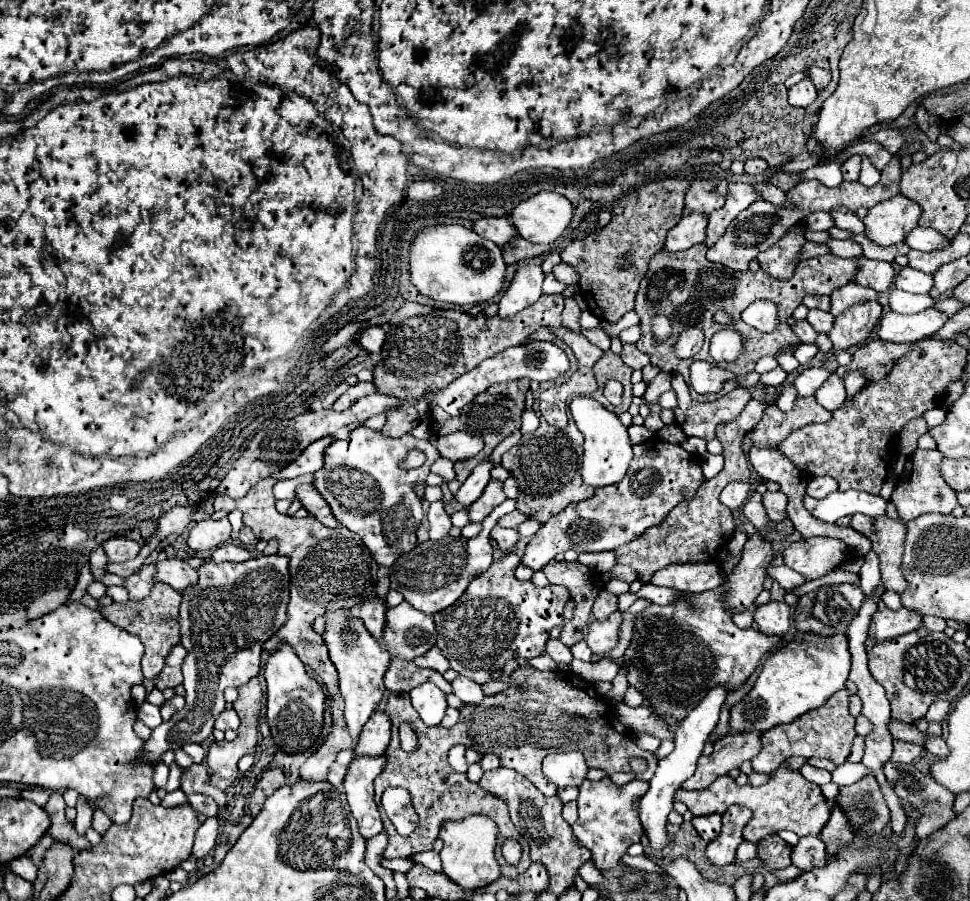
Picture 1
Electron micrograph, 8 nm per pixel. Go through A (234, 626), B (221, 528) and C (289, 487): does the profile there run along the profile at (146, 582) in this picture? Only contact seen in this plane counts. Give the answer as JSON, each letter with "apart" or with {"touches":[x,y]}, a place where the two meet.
{"A":"apart","B":"apart","C":"apart"}

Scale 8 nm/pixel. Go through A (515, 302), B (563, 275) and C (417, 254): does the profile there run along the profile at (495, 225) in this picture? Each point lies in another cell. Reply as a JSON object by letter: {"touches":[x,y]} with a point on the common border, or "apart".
{"A":"apart","B":"apart","C":{"touches":[486,238]}}

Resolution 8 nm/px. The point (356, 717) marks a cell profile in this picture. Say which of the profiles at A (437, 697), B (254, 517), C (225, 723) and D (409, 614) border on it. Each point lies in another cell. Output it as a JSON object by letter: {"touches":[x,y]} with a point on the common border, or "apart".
{"A":"apart","B":{"touches":[339,688]},"C":"apart","D":{"touches":[387,650]}}

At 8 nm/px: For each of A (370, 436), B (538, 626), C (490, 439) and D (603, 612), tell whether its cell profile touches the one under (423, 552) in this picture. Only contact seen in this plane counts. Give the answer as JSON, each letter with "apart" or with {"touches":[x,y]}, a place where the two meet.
{"A":{"touches":[403,553]},"B":{"touches":[465,589]},"C":"apart","D":"apart"}

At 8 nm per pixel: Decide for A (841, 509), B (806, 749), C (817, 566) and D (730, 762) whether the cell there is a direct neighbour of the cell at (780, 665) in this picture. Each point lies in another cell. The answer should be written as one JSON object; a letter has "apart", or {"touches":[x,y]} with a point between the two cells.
{"A":"apart","B":{"touches":[805,713]},"C":"apart","D":{"touches":[745,731]}}

